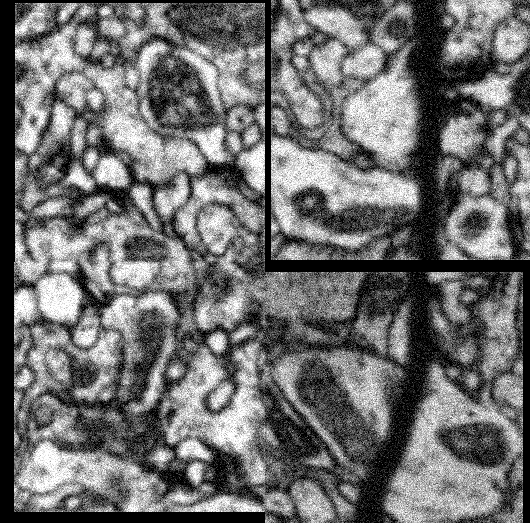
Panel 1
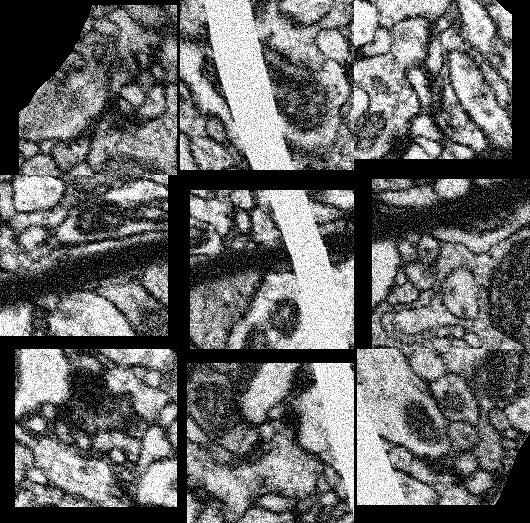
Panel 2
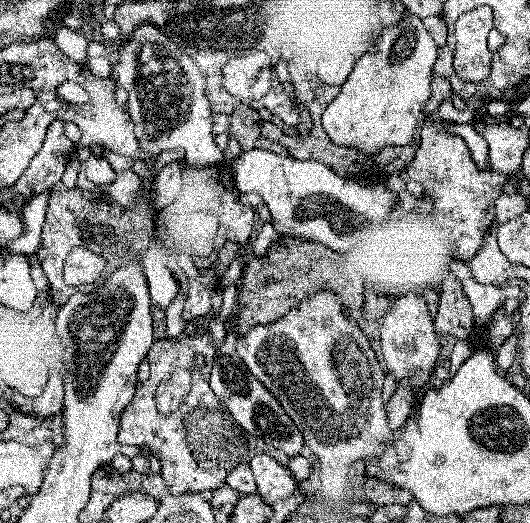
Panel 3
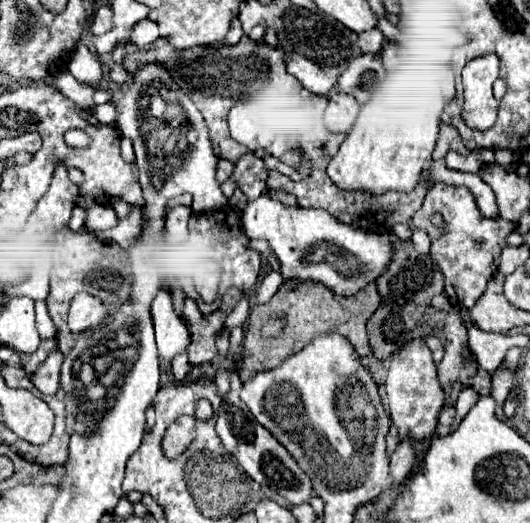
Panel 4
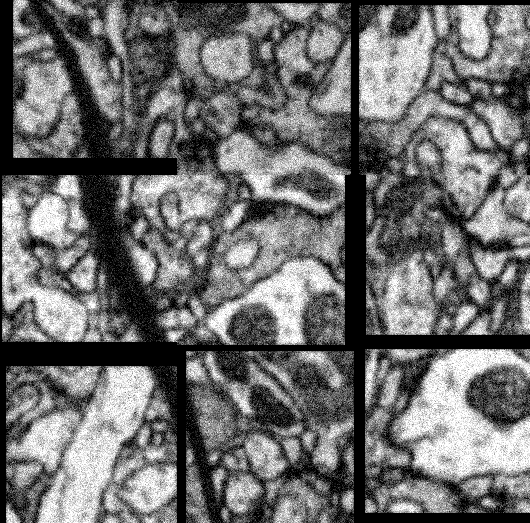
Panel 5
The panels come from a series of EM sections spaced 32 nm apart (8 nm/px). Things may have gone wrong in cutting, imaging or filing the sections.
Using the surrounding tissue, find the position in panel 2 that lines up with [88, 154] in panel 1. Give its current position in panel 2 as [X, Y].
[438, 149]

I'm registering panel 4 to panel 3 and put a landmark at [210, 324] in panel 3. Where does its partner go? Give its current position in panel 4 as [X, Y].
[215, 371]

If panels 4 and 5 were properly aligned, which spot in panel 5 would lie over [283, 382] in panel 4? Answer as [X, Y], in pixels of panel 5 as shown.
[253, 309]

